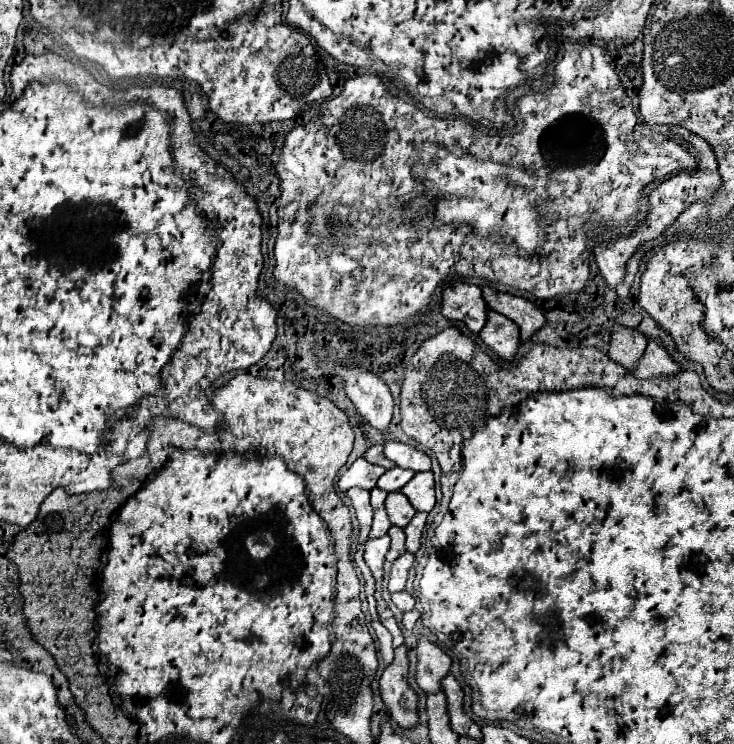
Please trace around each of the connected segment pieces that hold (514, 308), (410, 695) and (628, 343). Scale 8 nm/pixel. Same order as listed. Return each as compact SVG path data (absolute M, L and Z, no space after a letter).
M484 286L482 292L484 292L484 300L488 302L488 306L492 310L496 310L496 312L504 314L506 318L510 318L512 322L516 322L516 326L520 328L522 340L528 340L536 330L540 330L546 324L544 314L530 300L512 296L508 292L492 290L490 286Z
M400 646L394 650L394 662L380 678L380 696L400 728L414 728L418 724L418 696L408 686L408 668L408 650Z
M620 328L620 330L612 332L608 356L612 360L616 360L618 364L628 366L628 370L634 370L638 358L644 354L646 344L648 344L648 340L642 332L632 330L632 328Z

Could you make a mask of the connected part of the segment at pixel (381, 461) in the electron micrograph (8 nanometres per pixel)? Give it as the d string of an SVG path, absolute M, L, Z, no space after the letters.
M374 444L374 446L370 446L366 452L364 452L364 458L368 460L368 462L372 462L372 464L378 464L378 466L382 466L382 468L394 468L396 464L392 464L384 454L382 454L382 444Z

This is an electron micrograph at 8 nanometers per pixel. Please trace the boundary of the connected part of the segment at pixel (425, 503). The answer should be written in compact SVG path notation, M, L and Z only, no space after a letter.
M430 470L426 472L418 472L404 488L402 494L406 494L406 498L410 500L410 504L420 510L420 512L430 512L436 504L436 496L434 496L434 476Z

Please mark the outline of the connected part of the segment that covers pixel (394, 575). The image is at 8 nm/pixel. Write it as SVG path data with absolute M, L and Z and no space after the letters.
M404 552L398 560L394 560L392 572L390 572L390 582L388 582L388 590L390 592L400 592L406 586L406 578L408 578L408 570L414 562L414 556L410 552Z

